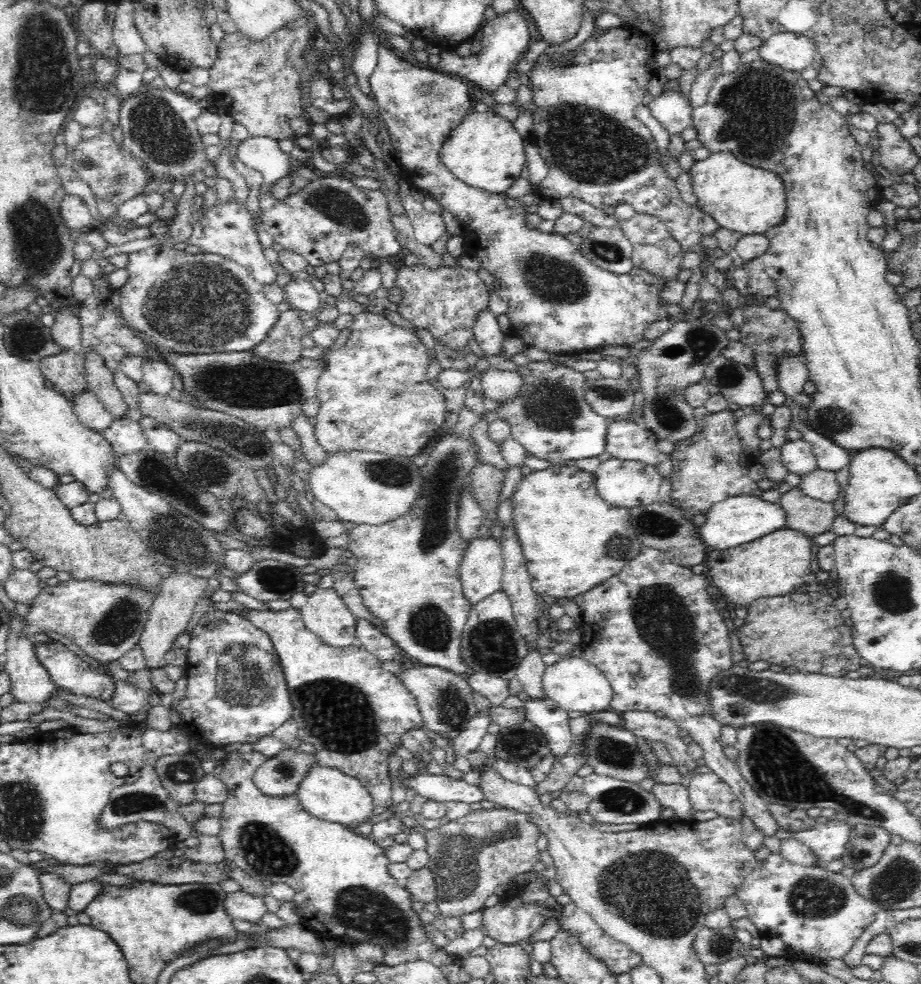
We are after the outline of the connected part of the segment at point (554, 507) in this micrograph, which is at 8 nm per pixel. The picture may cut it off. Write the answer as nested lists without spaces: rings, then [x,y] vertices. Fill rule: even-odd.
[[[552,465],[546,468],[546,470],[534,471],[531,475],[524,477],[522,482],[517,485],[511,499],[513,503],[513,523],[515,524],[520,542],[523,546],[525,565],[528,569],[531,587],[537,595],[554,596],[557,599],[576,599],[580,595],[590,592],[593,588],[607,583],[613,576],[619,575],[620,572],[623,571],[623,568],[627,566],[628,562],[635,556],[638,556],[640,551],[644,548],[635,530],[630,528],[631,516],[629,509],[615,508],[611,504],[604,502],[604,500],[597,495],[596,485],[593,483],[593,474],[580,470],[576,465]]]

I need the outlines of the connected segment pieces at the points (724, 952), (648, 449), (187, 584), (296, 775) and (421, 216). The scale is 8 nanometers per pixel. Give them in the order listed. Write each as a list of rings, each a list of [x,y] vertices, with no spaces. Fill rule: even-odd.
[[[734,926],[724,928],[702,927],[693,942],[694,953],[702,964],[722,964],[740,956],[747,946],[740,943],[734,933]]]
[[[620,419],[607,426],[604,457],[621,458],[645,462],[658,466],[669,460],[668,454],[662,453],[656,442],[658,437],[644,426]]]
[[[171,573],[163,579],[158,594],[152,600],[152,607],[138,644],[145,659],[145,669],[156,672],[168,666],[168,655],[176,646],[176,640],[185,636],[188,623],[195,613],[198,598],[204,594],[206,587],[207,580],[196,579],[195,576],[176,576],[176,573]]]
[[[285,750],[260,765],[253,776],[255,785],[272,798],[296,797],[296,789],[305,769],[316,762],[315,754]]]
[[[406,181],[400,183],[401,201],[406,209],[407,218],[414,227],[416,240],[424,246],[431,247],[444,234],[448,234],[442,214],[424,208],[411,196],[410,184]]]

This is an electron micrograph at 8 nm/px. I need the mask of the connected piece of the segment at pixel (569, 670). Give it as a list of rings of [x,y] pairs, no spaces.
[[[582,657],[562,659],[557,664],[549,666],[543,676],[542,686],[546,697],[557,702],[564,710],[584,711],[586,715],[611,710],[615,698],[612,684],[606,676]]]

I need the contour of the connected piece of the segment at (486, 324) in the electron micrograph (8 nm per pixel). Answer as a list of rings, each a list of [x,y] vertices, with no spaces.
[[[490,311],[483,312],[474,325],[475,339],[488,356],[502,354],[506,333],[500,328],[497,317]]]

